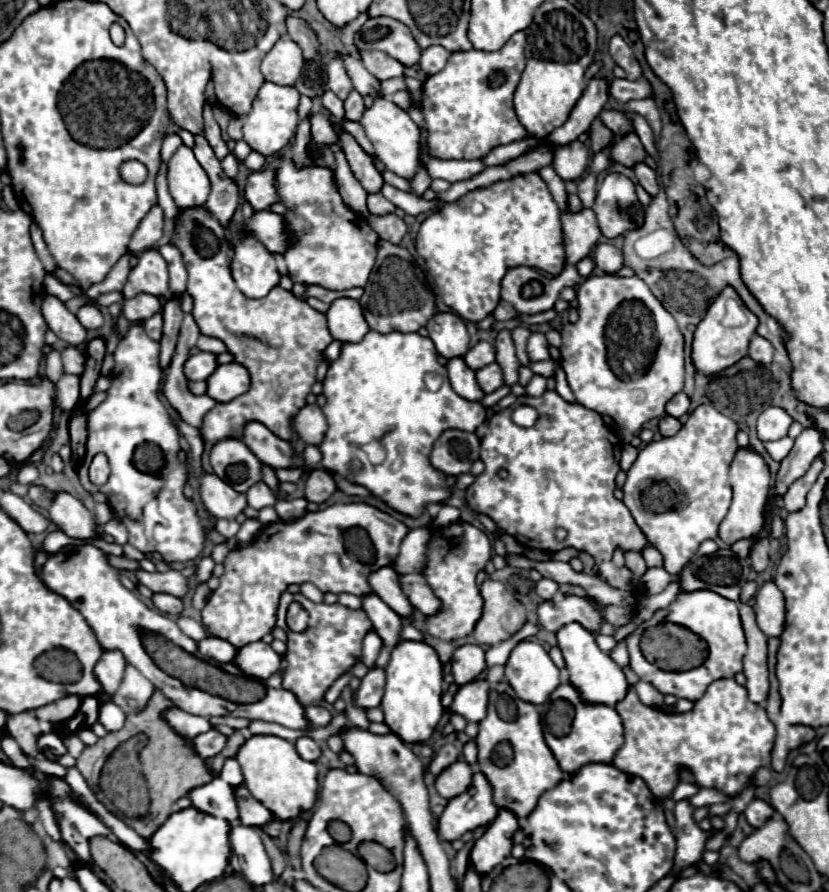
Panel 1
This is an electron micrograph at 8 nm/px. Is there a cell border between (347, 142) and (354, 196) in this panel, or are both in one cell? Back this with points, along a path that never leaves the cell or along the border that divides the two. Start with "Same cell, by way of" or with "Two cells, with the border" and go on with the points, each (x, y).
Two cells, with the border (339, 144), (344, 150), (354, 177), (358, 179), (364, 191), (369, 194)

